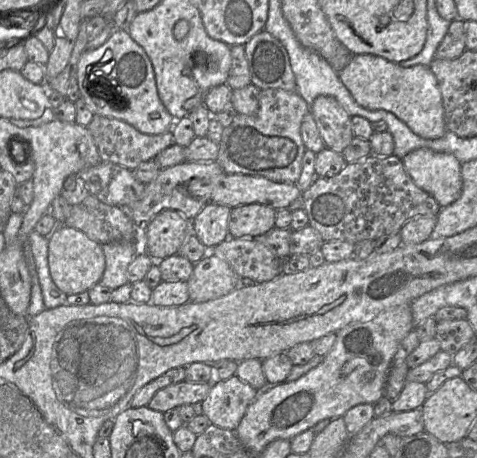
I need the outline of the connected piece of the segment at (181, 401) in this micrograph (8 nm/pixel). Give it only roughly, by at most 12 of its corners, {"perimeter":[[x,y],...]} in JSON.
{"perimeter":[[181,381],[156,392],[147,406],[164,413],[201,403],[211,384]]}

